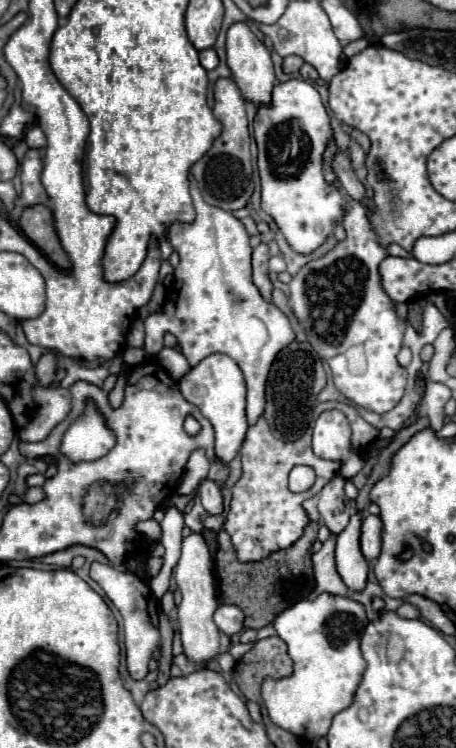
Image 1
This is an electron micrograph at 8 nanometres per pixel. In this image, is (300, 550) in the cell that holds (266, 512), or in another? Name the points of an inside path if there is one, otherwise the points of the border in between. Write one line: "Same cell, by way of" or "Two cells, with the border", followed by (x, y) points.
Two cells, with the border (224, 529), (234, 543), (238, 558), (244, 562), (255, 562), (263, 560), (276, 550), (291, 546), (302, 536), (305, 525), (309, 521)

